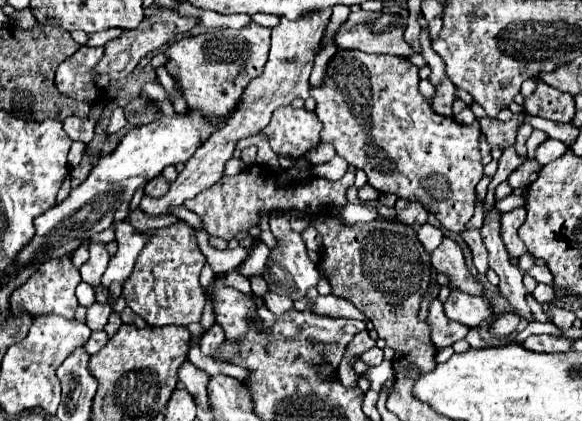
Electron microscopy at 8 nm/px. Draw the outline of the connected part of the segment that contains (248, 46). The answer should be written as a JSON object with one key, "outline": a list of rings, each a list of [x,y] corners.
{"outline":[[[250,23],[244,29],[218,29],[218,31],[210,31],[210,33],[196,35],[196,37],[184,37],[184,39],[172,43],[164,51],[164,55],[168,57],[164,67],[180,83],[188,107],[200,111],[216,129],[220,129],[220,127],[224,127],[224,123],[228,123],[228,117],[232,117],[232,107],[236,107],[236,103],[240,101],[244,87],[252,79],[256,79],[256,75],[260,75],[260,71],[264,71],[264,63],[268,61],[268,47],[270,47],[270,29],[268,27]]]}

